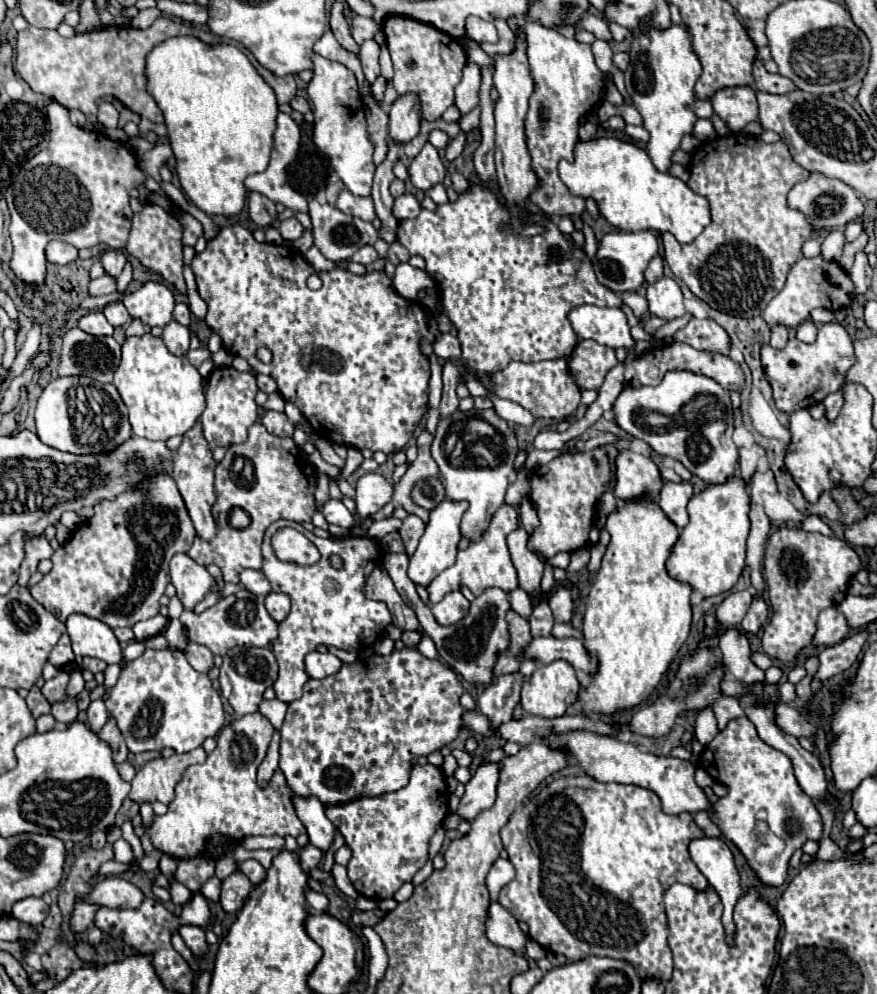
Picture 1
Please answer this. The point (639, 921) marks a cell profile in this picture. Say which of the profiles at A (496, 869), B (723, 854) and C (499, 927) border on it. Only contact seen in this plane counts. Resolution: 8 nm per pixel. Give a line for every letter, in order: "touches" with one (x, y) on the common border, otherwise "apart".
A: touches (507, 882)
B: touches (694, 861)
C: touches (507, 910)

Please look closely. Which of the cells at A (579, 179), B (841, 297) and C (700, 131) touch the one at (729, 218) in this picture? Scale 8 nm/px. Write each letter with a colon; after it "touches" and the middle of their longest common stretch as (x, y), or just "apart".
A: touches (703, 228)
B: touches (782, 287)
C: touches (710, 139)

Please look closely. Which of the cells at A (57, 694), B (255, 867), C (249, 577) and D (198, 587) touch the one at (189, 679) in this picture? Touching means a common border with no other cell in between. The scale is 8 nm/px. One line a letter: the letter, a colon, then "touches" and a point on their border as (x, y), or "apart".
A: apart
B: apart
C: apart
D: apart

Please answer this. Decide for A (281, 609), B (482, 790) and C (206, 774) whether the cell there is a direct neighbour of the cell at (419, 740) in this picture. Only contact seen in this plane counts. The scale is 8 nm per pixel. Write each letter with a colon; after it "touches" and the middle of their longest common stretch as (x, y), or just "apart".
A: apart
B: apart
C: touches (286, 781)

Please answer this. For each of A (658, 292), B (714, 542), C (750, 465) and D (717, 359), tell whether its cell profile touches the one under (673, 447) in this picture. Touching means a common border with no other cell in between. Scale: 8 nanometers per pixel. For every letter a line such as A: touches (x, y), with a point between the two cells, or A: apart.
A: apart
B: touches (723, 483)
C: touches (738, 460)
D: touches (682, 370)

